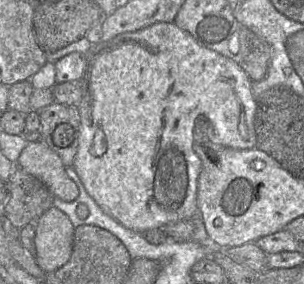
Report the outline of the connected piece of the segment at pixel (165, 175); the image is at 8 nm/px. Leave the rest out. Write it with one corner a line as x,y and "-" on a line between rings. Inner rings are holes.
157,22
134,32
122,33
108,41
92,44
85,54
85,72
80,80
83,93
81,103
77,106
80,113
80,135
72,167
88,194
106,214
141,234
145,230
163,227
170,222
192,219
198,214
197,190
201,158
193,150
193,141
194,133
202,125
209,127
210,140
214,144
240,150
256,147
254,117
257,102
251,88
252,80
235,61
199,45
187,31
180,29
174,22

